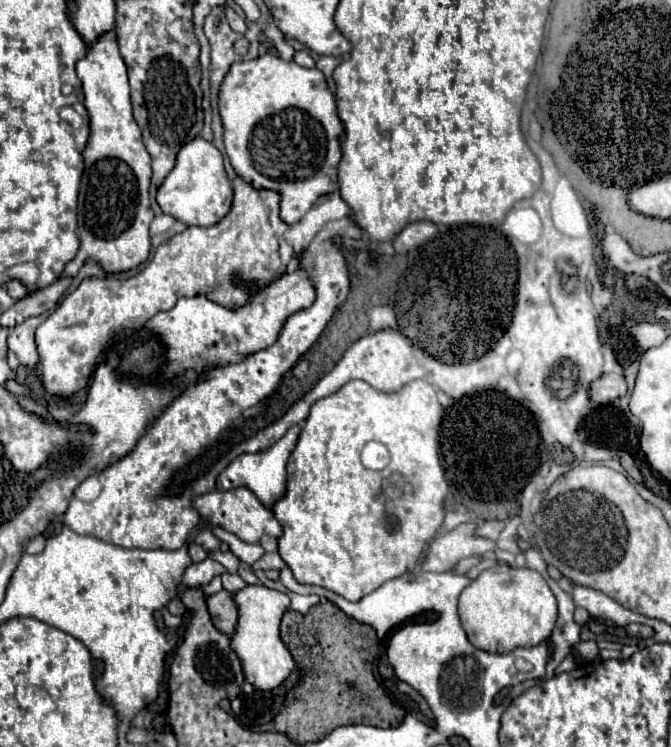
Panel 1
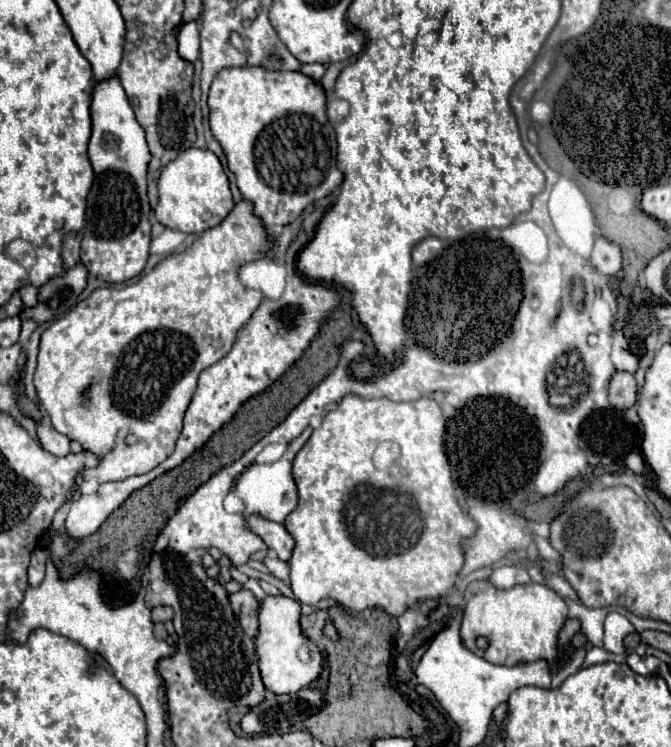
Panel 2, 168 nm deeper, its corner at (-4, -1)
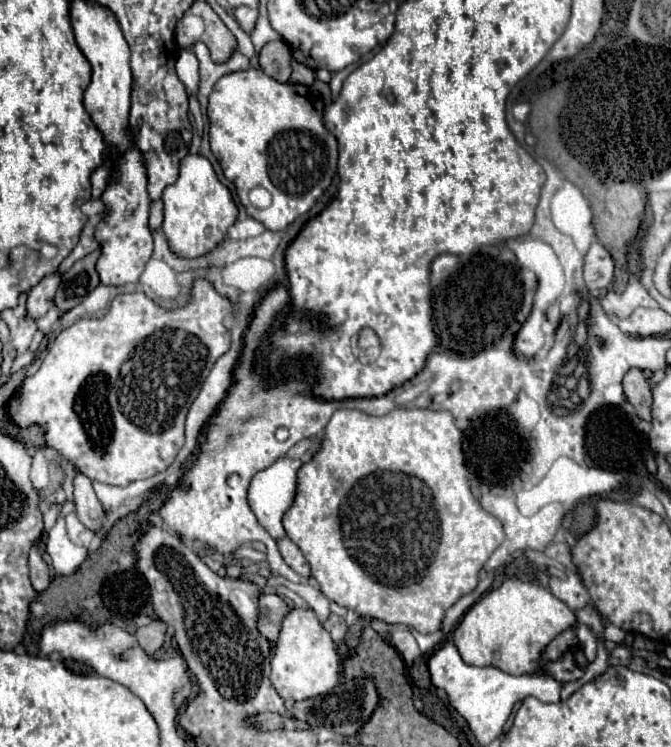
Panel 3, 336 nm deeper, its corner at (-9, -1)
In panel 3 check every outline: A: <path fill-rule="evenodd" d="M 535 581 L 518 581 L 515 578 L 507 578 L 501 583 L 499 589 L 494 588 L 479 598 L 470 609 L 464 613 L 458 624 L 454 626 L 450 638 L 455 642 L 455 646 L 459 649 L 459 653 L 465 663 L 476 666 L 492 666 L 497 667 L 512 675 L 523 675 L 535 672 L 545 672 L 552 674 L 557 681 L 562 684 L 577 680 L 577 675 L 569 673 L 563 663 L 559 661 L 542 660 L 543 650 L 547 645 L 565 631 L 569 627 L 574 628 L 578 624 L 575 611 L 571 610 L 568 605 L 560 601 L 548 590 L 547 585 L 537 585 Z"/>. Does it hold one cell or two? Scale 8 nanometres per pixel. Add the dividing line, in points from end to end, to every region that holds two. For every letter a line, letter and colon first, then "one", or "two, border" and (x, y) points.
A: one

